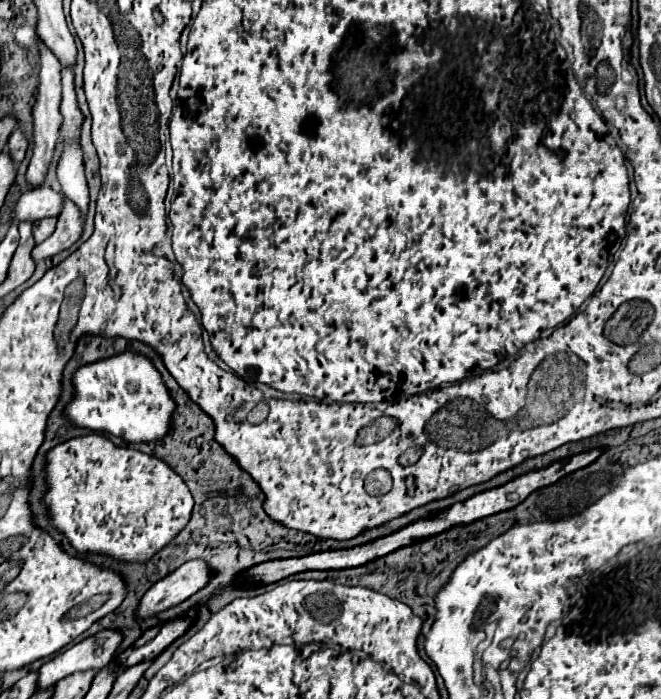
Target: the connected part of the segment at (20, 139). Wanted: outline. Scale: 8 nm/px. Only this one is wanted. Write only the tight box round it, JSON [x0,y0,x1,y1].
[8,128,28,164]

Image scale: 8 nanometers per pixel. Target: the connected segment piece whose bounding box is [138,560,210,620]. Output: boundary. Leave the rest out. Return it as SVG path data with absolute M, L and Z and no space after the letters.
M190 560L182 564L170 576L158 580L142 598L138 606L138 618L146 620L162 610L168 610L210 582L210 566L204 560Z

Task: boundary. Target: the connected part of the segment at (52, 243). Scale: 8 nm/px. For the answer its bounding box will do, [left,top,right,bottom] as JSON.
[32,198,84,262]

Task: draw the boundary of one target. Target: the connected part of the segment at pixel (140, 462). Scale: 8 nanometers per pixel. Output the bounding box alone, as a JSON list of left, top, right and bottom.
[44,434,194,562]

